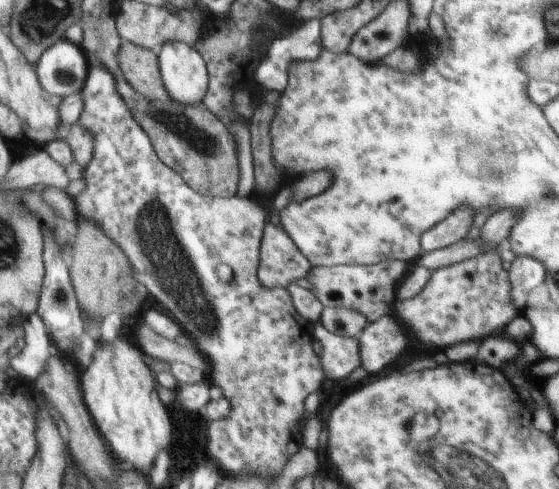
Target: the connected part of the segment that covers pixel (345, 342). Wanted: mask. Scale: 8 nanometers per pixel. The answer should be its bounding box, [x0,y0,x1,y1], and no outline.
[313,322,362,381]

